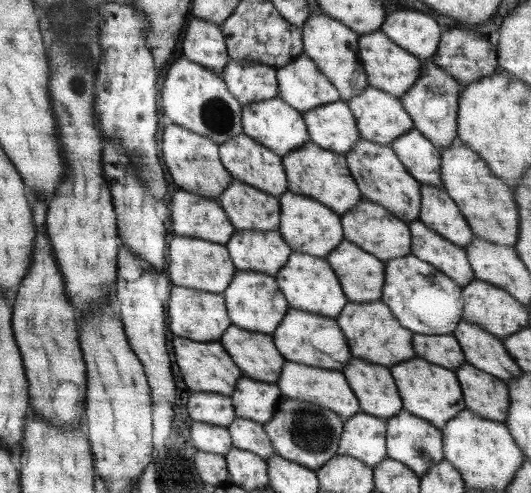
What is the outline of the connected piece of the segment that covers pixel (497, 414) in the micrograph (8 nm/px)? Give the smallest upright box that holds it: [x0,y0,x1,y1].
[454,363,508,421]

